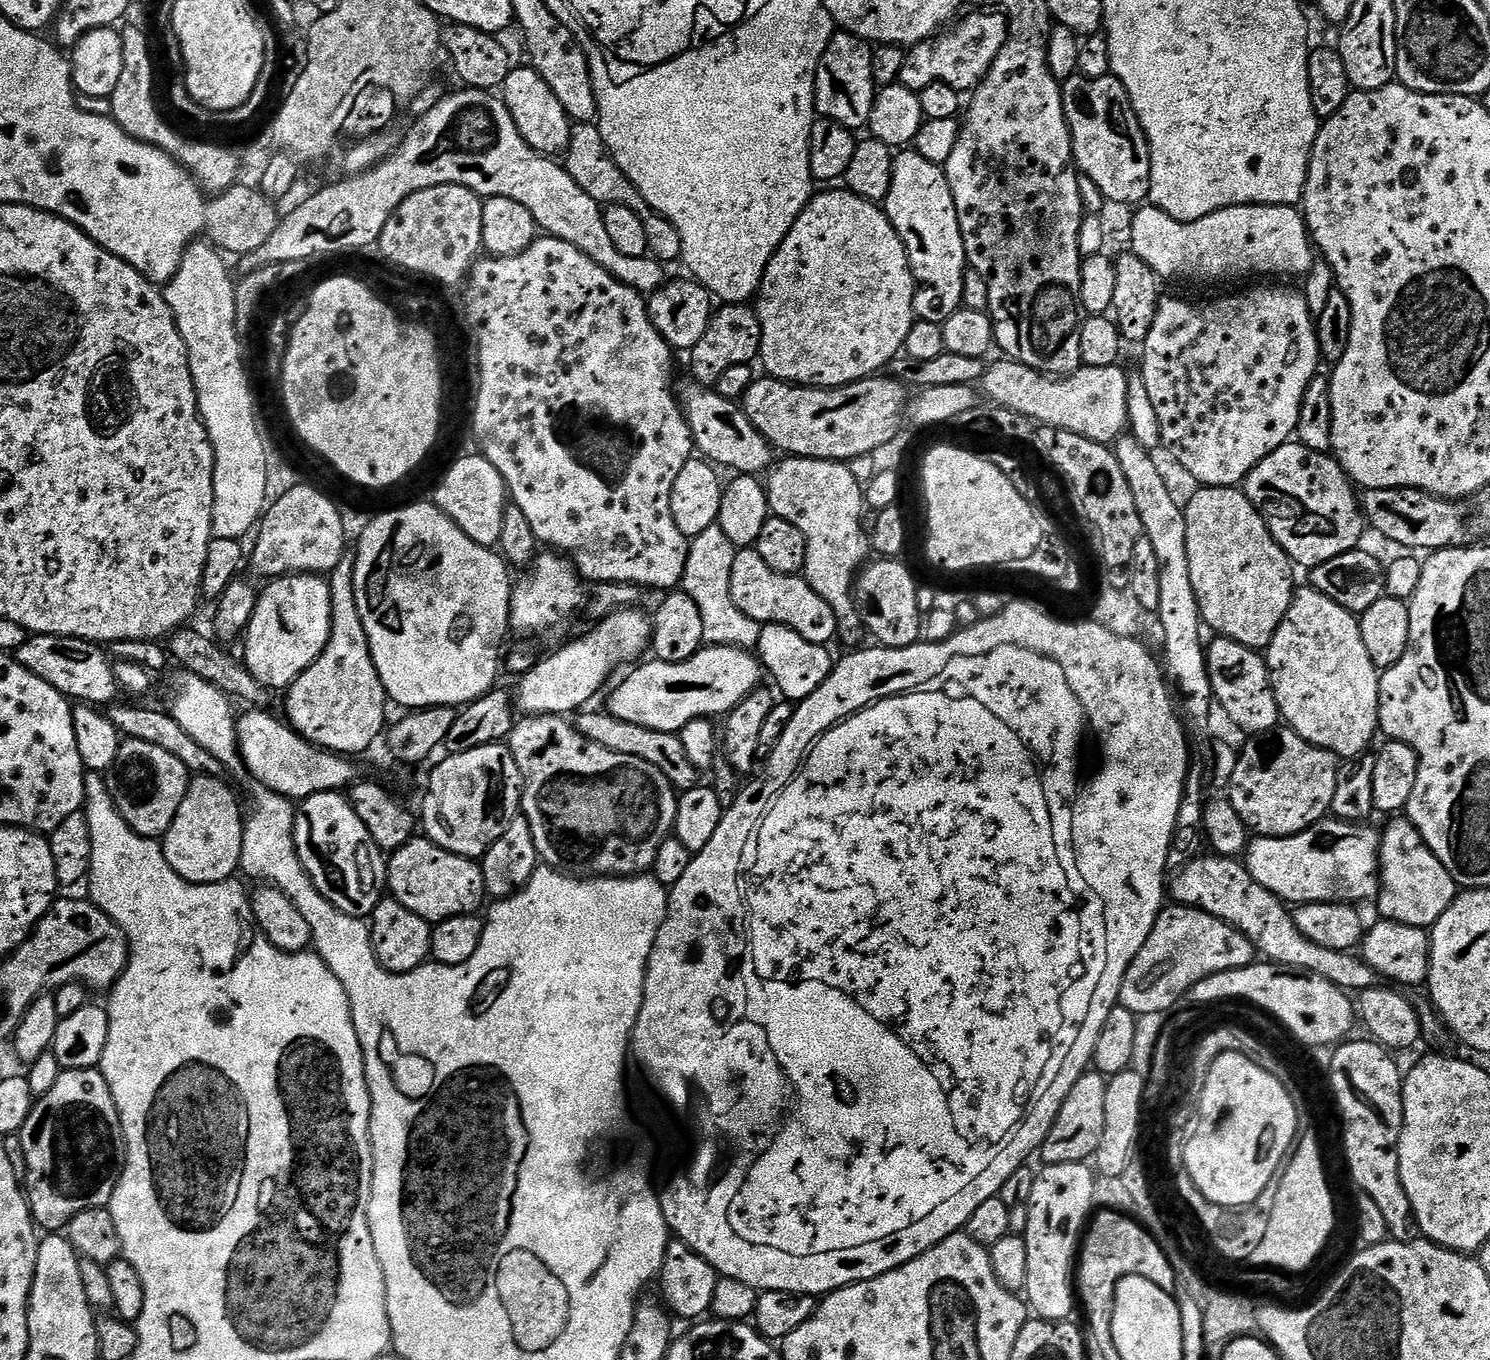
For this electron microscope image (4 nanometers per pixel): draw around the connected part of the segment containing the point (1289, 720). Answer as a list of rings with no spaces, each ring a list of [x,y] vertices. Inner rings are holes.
[[[1305,586],[1305,588],[1297,587],[1290,602],[1290,610],[1286,610],[1286,618],[1282,618],[1274,638],[1268,644],[1266,659],[1268,662],[1268,677],[1272,679],[1272,689],[1280,707],[1283,723],[1287,727],[1297,732],[1302,738],[1306,738],[1306,742],[1310,742],[1319,748],[1324,748],[1328,752],[1333,752],[1341,761],[1354,760],[1357,756],[1365,755],[1371,749],[1368,747],[1371,746],[1372,739],[1378,736],[1380,726],[1381,669],[1376,668],[1374,662],[1370,662],[1370,654],[1366,654],[1366,642],[1362,642],[1362,630],[1360,629],[1357,613],[1338,606],[1338,602],[1334,602],[1331,598],[1326,598],[1326,594],[1322,594],[1317,588],[1311,586]]]

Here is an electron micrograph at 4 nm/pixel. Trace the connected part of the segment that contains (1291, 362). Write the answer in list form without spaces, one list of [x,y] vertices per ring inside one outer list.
[[[1252,288],[1249,292],[1240,292],[1237,296],[1224,296],[1221,300],[1212,300],[1209,304],[1187,304],[1184,300],[1168,300],[1161,299],[1160,305],[1156,307],[1156,317],[1154,318],[1153,326],[1150,328],[1149,336],[1142,343],[1144,349],[1144,368],[1142,375],[1145,380],[1147,393],[1150,394],[1151,405],[1154,406],[1154,411],[1158,414],[1158,423],[1161,426],[1161,442],[1162,448],[1171,459],[1176,460],[1195,478],[1200,486],[1210,488],[1234,488],[1243,485],[1245,478],[1250,474],[1250,470],[1254,466],[1258,466],[1258,462],[1262,462],[1262,458],[1266,458],[1270,454],[1274,454],[1274,450],[1278,450],[1283,444],[1289,443],[1295,437],[1296,427],[1298,426],[1298,414],[1302,410],[1302,398],[1306,394],[1306,386],[1310,386],[1310,382],[1318,374],[1316,368],[1322,364],[1320,355],[1320,347],[1318,346],[1318,338],[1316,337],[1316,322],[1312,311],[1308,308],[1308,303],[1304,297],[1303,291],[1292,288]]]

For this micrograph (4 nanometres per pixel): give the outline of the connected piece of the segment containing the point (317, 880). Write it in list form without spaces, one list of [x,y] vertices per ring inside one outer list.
[[[323,792],[299,801],[292,837],[306,874],[322,895],[348,916],[371,917],[378,902],[385,899],[388,866],[385,853],[370,838],[362,818],[354,814],[347,795]]]

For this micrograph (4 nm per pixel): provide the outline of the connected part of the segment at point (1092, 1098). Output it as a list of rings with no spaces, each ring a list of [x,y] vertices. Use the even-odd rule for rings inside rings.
[[[1089,1070],[1081,1074],[1078,1082],[1074,1082],[1074,1090],[1066,1094],[1066,1102],[1062,1102],[1062,1110],[1058,1110],[1058,1118],[1046,1134],[1044,1143],[1038,1149],[1038,1156],[1049,1164],[1083,1164],[1091,1161],[1096,1155],[1098,1146],[1106,1130],[1106,1090],[1109,1077],[1101,1072]]]

